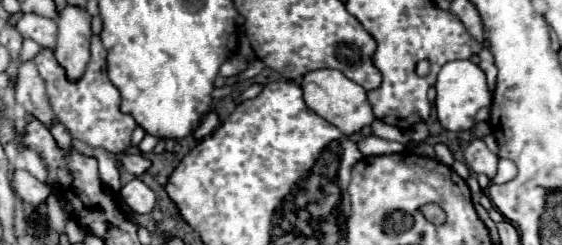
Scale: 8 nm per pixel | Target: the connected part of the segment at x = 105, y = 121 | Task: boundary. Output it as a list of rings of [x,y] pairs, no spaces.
[[[99,36],[91,38],[91,58],[87,70],[75,82],[67,78],[67,72],[63,70],[63,66],[59,66],[51,48],[43,48],[33,58],[33,64],[37,66],[39,76],[45,80],[51,110],[75,140],[81,140],[93,148],[103,148],[111,154],[123,154],[129,150],[131,134],[137,128],[137,122],[131,114],[123,114],[119,110],[121,94],[107,76],[107,54]]]

